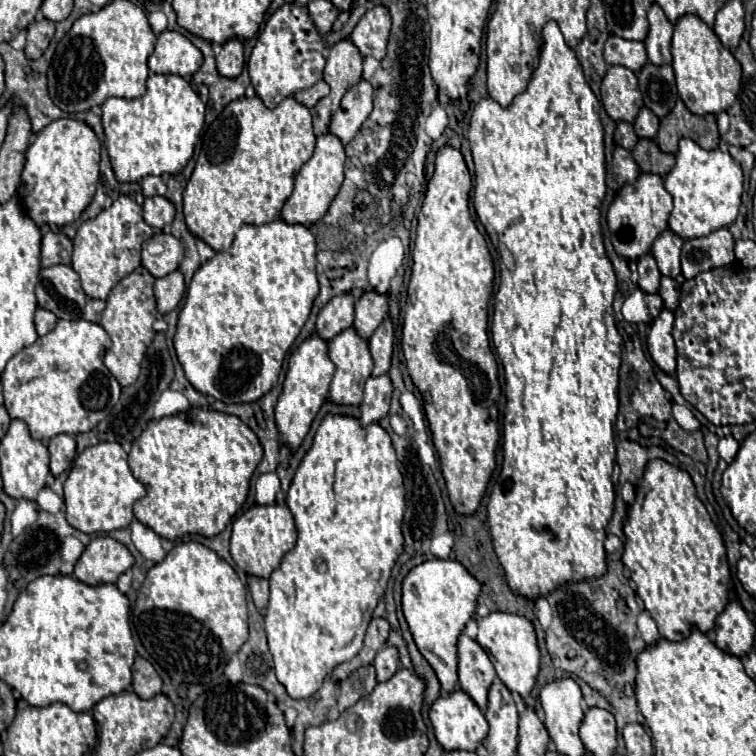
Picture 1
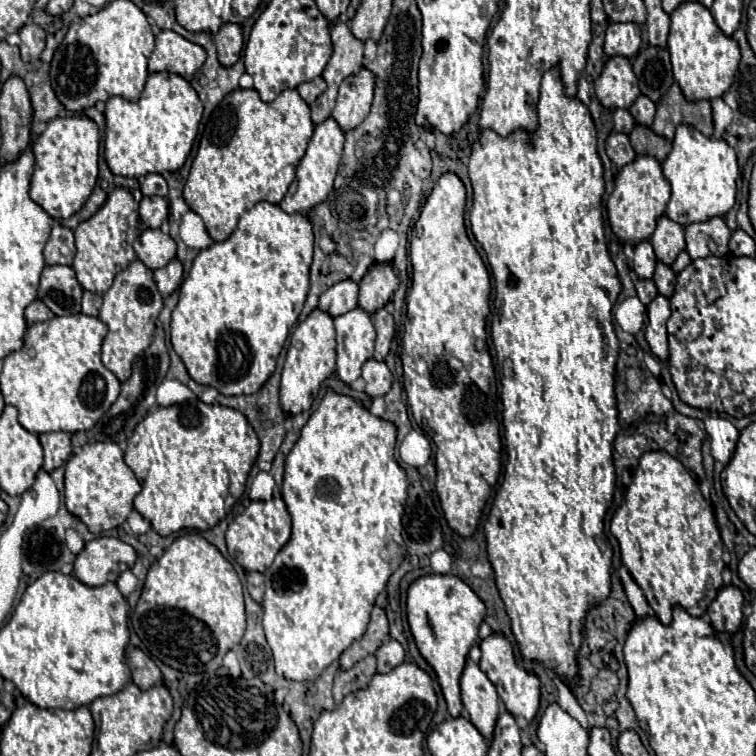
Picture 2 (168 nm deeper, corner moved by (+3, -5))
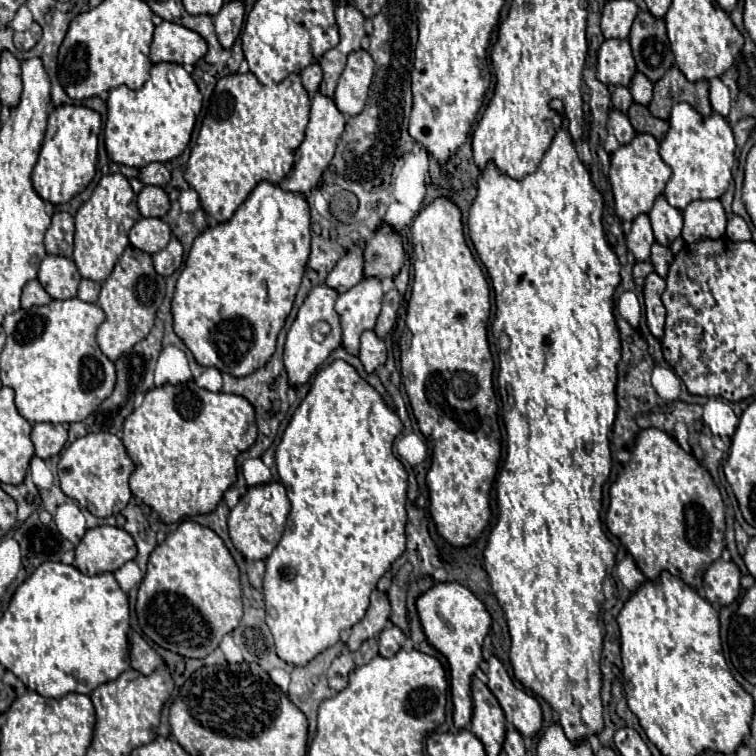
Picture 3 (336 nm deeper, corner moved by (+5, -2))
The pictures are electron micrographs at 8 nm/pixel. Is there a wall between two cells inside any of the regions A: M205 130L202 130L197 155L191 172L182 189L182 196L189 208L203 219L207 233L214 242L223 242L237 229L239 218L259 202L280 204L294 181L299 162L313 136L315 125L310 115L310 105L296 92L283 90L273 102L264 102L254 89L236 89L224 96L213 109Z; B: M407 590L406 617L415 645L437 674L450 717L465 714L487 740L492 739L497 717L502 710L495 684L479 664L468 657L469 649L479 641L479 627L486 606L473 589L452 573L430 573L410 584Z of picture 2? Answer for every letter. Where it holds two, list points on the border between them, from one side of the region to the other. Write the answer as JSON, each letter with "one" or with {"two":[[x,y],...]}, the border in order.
{"A":"one","B":{"two":[[467,656],[459,679],[459,693],[463,713]]}}

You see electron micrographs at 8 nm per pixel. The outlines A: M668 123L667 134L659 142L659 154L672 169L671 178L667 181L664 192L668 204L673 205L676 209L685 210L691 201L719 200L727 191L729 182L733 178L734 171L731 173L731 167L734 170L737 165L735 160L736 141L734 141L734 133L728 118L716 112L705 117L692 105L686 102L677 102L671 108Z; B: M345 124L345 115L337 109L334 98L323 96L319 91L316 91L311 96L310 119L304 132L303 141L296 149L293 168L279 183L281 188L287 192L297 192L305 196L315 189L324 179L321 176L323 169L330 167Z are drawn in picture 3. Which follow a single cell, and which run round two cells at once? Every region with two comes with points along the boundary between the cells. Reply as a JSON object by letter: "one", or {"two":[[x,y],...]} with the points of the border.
{"A":"one","B":"one"}

